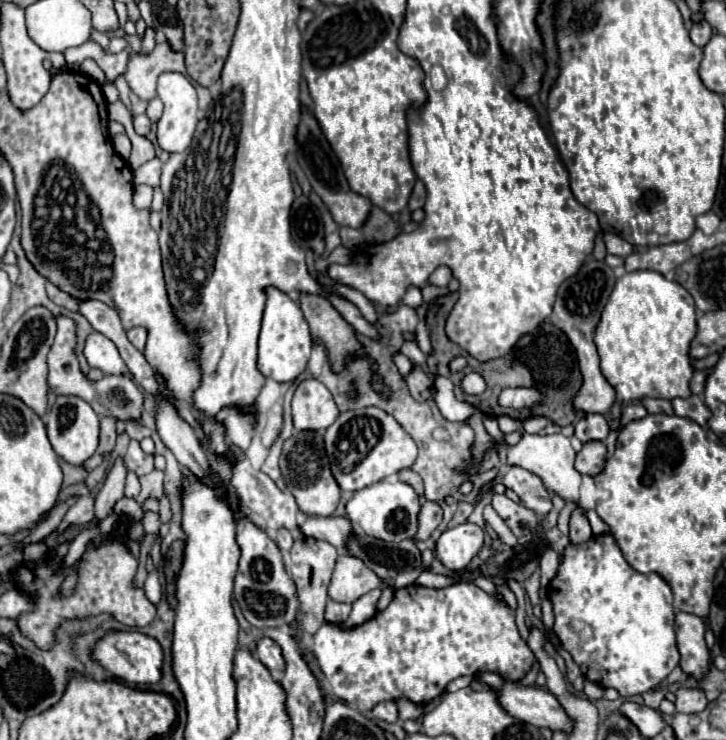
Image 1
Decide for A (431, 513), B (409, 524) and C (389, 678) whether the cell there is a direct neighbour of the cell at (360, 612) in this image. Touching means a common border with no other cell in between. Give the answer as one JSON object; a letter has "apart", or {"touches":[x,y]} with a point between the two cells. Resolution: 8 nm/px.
{"A":"apart","B":"apart","C":{"touches":[354,625]}}

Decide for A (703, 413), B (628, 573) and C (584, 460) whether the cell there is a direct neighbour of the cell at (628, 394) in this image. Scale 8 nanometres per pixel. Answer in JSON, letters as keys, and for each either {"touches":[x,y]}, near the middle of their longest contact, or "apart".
{"A":{"touches":[681,397]},"B":"apart","C":"apart"}

